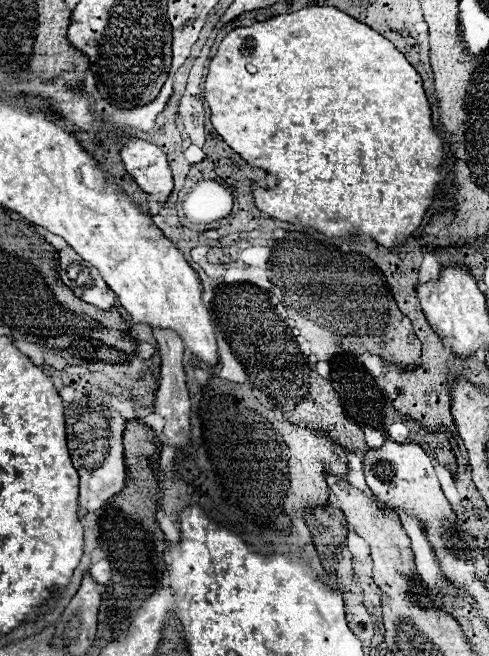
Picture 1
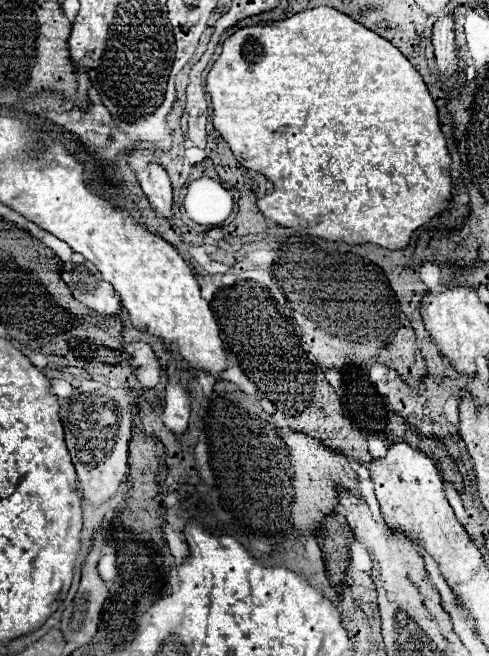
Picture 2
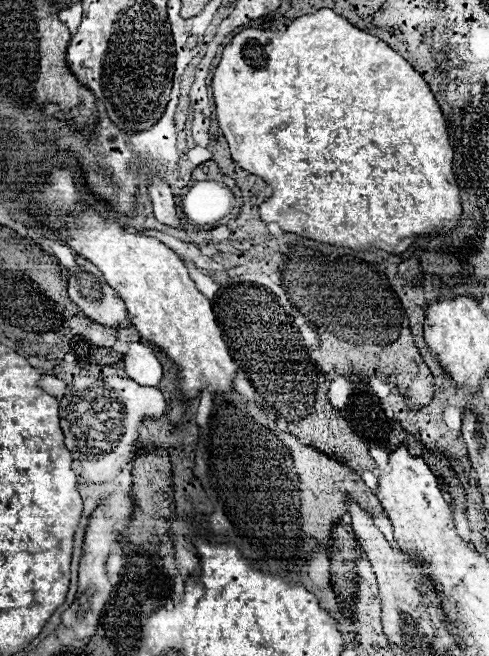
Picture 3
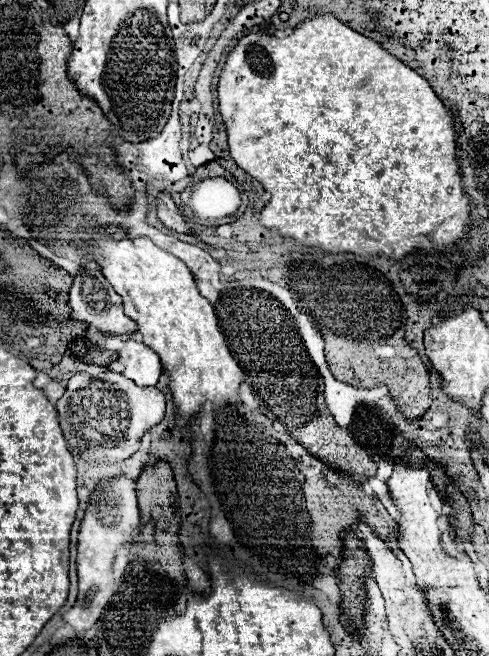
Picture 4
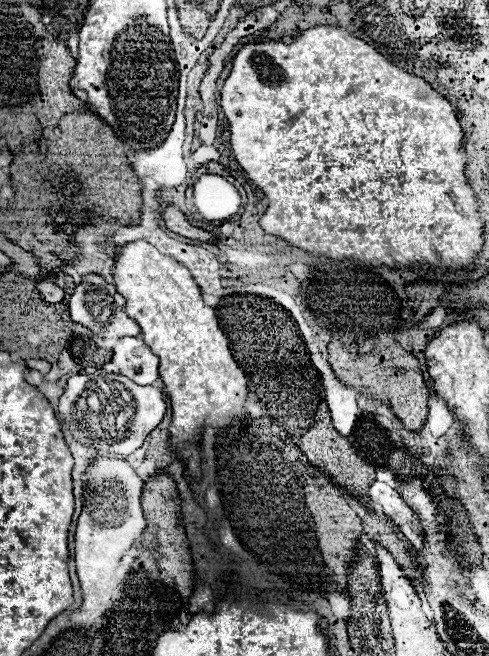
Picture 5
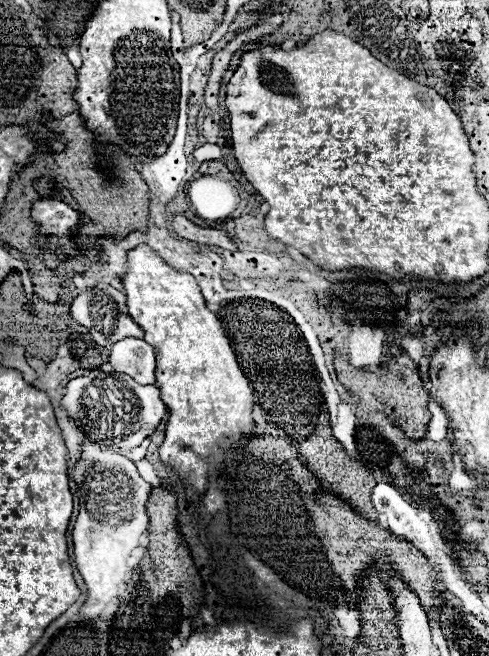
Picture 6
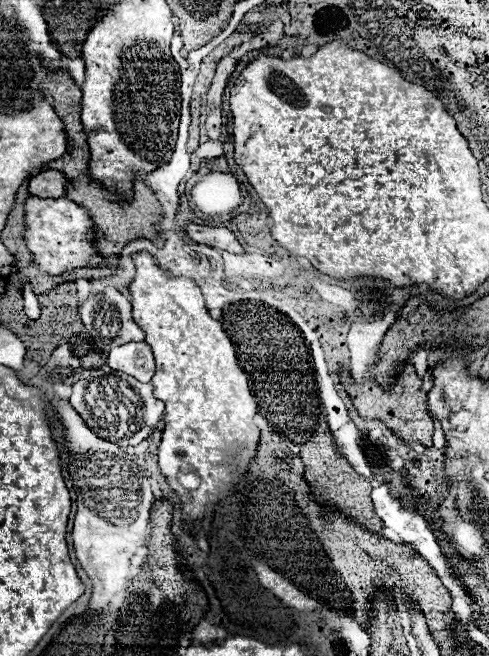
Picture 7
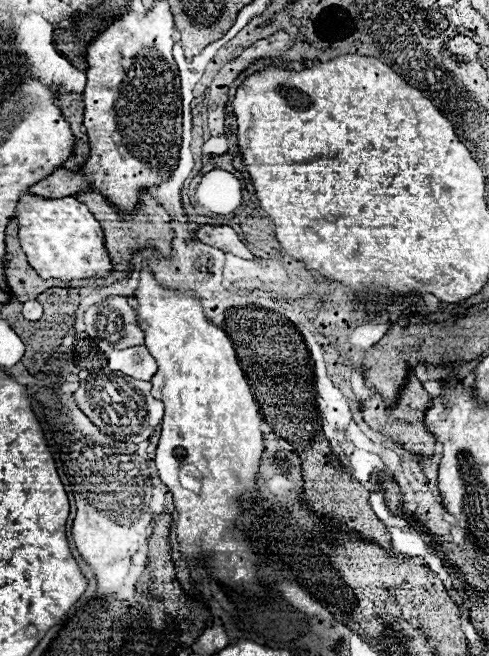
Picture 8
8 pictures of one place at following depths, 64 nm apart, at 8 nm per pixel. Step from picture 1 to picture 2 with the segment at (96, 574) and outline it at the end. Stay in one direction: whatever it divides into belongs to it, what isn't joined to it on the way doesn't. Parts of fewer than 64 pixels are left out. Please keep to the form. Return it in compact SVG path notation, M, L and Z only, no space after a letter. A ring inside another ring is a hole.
M106 554L98 560L98 574L104 582L114 580L116 576L116 556L114 554Z

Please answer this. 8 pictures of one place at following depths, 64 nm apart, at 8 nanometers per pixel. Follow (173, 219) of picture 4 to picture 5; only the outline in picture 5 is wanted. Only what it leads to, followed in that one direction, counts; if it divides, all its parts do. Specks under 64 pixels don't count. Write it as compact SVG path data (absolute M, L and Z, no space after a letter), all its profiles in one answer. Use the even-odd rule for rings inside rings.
M168 204L168 206L164 208L162 218L164 218L166 226L168 226L172 232L180 234L180 236L186 236L186 238L192 238L192 240L210 242L210 244L214 244L214 240L216 240L216 238L214 238L210 232L190 226L190 224L188 224L188 220L184 218L184 214L182 214L182 212L180 212L180 210L178 210L174 204Z

